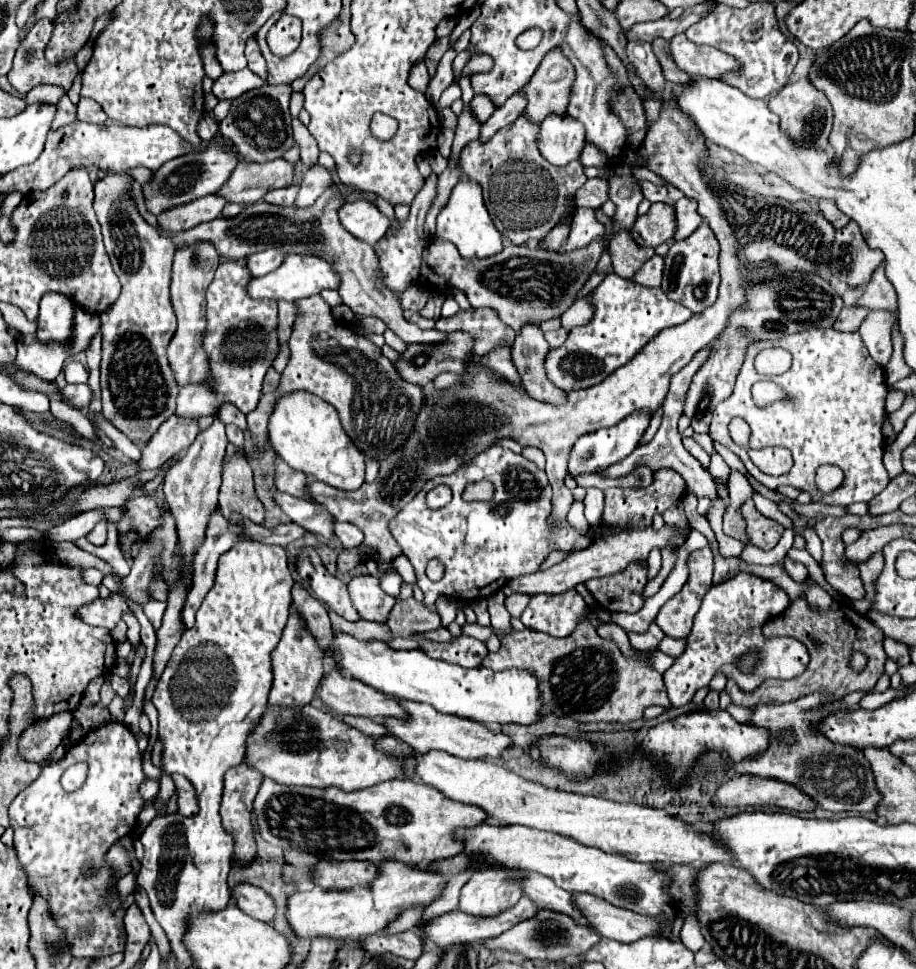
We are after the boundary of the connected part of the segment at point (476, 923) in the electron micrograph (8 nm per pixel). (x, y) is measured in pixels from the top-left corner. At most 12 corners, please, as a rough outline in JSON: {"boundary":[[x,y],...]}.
{"boundary":[[526,895],[494,917],[446,913],[422,929],[438,947],[480,943],[536,915]]}

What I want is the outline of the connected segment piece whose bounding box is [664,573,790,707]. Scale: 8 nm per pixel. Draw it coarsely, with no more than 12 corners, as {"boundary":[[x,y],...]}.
{"boundary":[[740,573],[712,587],[686,651],[664,673],[672,707],[724,671],[754,691],[762,627],[790,605],[784,589]]}

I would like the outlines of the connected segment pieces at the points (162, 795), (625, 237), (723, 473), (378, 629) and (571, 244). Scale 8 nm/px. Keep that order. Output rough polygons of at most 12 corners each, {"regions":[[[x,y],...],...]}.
{"regions":[[[164,773],[160,779],[160,793],[156,807],[172,797],[174,783],[172,775]],[[630,231],[610,243],[614,273],[626,279],[654,255]],[[714,453],[708,473],[714,483],[726,485],[730,467]],[[328,613],[336,633],[352,635],[358,641],[390,641],[384,623],[350,623]],[[578,207],[564,251],[604,235],[596,211]]]}

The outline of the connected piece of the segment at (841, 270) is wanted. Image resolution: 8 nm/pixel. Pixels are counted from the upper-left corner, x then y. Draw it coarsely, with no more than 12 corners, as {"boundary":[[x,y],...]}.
{"boundary":[[856,223],[836,231],[828,271],[848,287],[868,285],[882,251]]}

